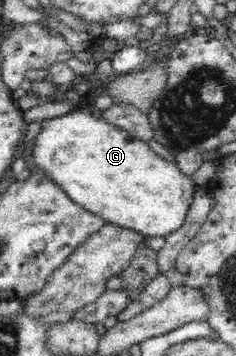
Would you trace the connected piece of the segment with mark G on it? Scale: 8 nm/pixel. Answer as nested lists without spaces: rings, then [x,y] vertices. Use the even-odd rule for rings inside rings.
[[[74,108],[62,116],[43,120],[34,142],[28,147],[28,153],[27,165],[33,170],[44,169],[69,194],[74,203],[99,216],[104,222],[122,226],[145,239],[170,236],[189,217],[197,183],[188,174],[182,173],[176,163],[155,153],[146,142],[102,118],[94,117],[92,113]]]

